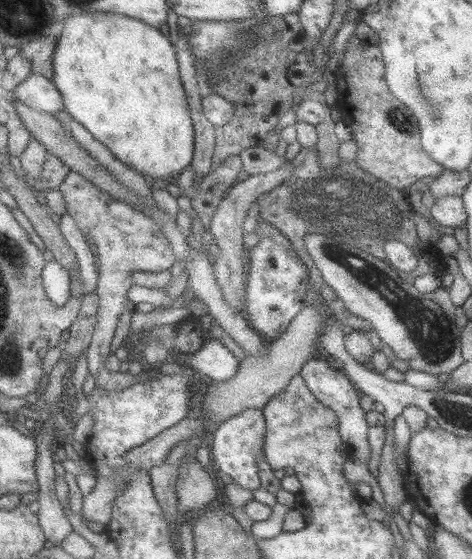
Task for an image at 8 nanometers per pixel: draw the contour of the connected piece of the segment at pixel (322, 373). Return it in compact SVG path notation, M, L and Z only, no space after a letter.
M319 354L307 361L300 370L300 375L304 378L304 383L308 389L325 406L336 412L340 420L340 431L342 439L351 445L352 456L361 462L370 459L371 450L368 443L369 424L365 421L365 411L359 405L361 394L355 388L354 382L345 374L343 370L331 367L325 359L321 359Z

